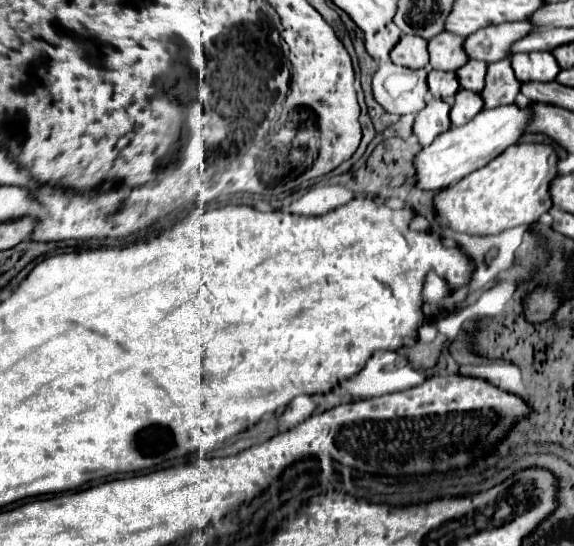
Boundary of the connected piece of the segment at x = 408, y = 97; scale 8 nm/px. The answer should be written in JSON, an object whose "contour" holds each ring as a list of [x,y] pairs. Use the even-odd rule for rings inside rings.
{"contour":[[[380,63],[380,67],[376,69],[374,77],[372,77],[372,95],[376,99],[378,105],[382,105],[388,113],[394,113],[394,115],[406,115],[406,113],[418,113],[426,101],[426,93],[428,93],[428,85],[426,85],[426,69],[404,69],[402,67],[402,73],[406,75],[412,75],[412,87],[404,93],[400,93],[396,99],[392,99],[386,89],[384,89],[384,79],[390,77],[392,73],[398,73],[400,67],[394,65],[394,63]]]}

